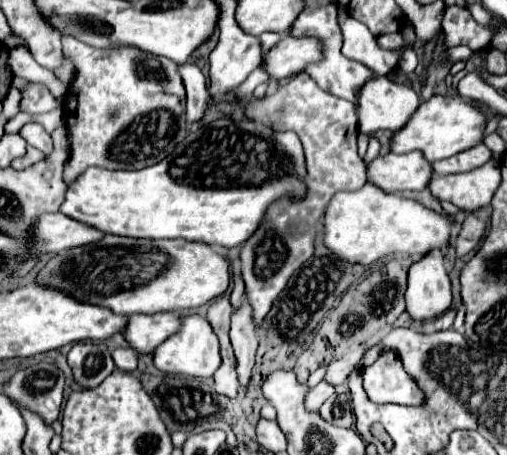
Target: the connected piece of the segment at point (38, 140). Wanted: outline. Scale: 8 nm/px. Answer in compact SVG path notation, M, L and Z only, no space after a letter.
M37 123L25 125L25 127L21 129L21 137L23 137L29 145L37 147L39 151L43 151L45 155L49 155L49 153L53 151L53 139L51 139L51 135L49 135L41 125L37 125Z

